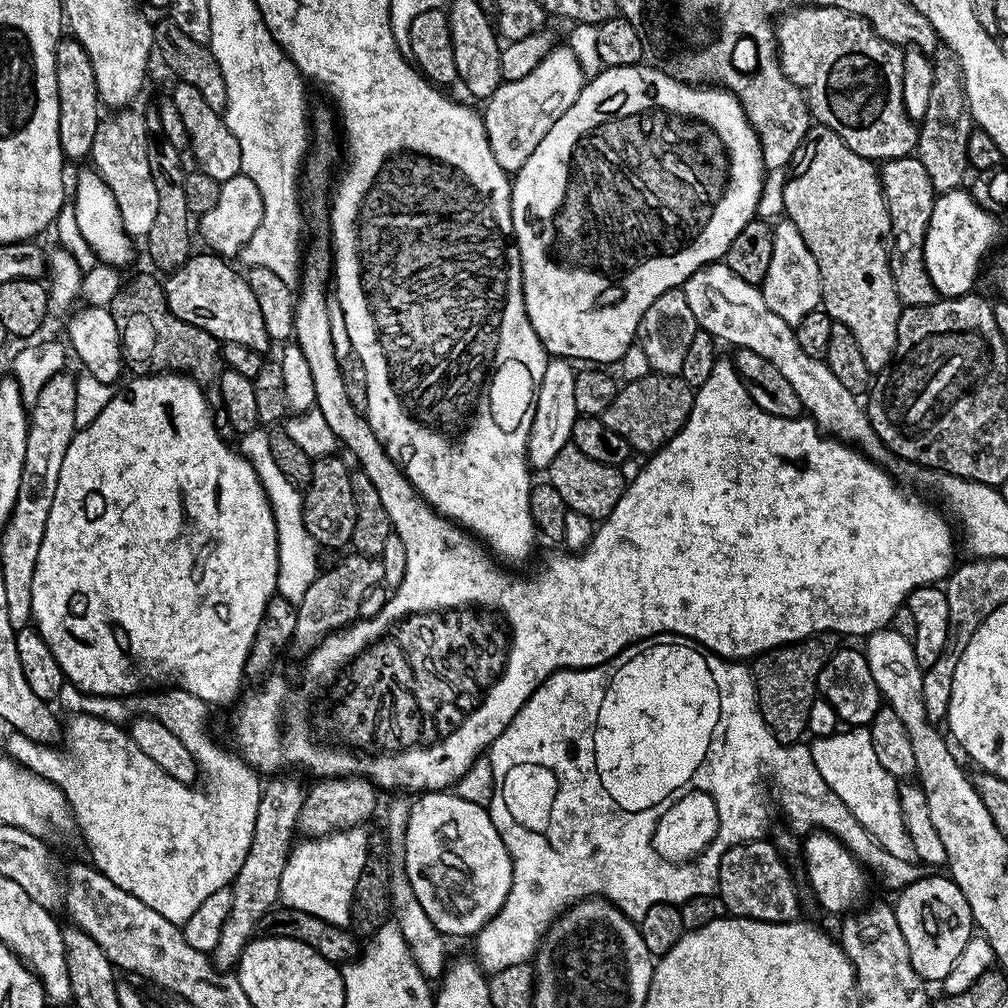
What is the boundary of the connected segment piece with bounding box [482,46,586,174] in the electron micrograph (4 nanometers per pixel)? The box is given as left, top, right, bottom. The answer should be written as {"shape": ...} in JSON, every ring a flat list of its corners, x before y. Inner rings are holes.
{"shape":[[556,46,538,62,538,66,535,66,530,74,526,74,524,78,517,81,504,81,500,84,498,90,494,90,494,94,488,97,482,108,486,138,490,142,490,150,494,150,494,158,498,158,498,166,502,166,509,174,516,173,526,162,526,158,530,158,530,154,534,154,538,142,542,142,542,138,546,138,546,134,550,134,550,126,554,126,554,122,558,122,558,118,562,118,562,114,566,114,566,110,570,110,570,106,574,106,585,83,584,71,578,58,574,58,571,47]]}

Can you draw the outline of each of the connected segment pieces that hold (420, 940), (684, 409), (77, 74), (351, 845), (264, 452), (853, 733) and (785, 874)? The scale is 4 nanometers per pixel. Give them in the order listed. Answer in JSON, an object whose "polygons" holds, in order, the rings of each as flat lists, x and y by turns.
{"polygons":[[[396,794,393,796,396,797,389,802,388,809,384,812,384,824,388,827,386,859,390,870,390,894,394,909,394,923,399,928,402,938,406,938,406,946,410,950,414,962,422,970,422,974,429,978,440,978,443,977,446,967,446,959,444,960,446,940,430,922,430,918,426,918,426,910,422,910,422,902,418,902,418,898,414,894,414,886,410,886,410,878,404,869,404,839,406,838,406,826,410,822,412,805,407,795]],[[651,374,625,383,617,391,614,402,610,402,602,418,606,426,610,426,610,430,617,434,622,434,622,438,626,438,626,442,637,453,651,454,668,444,670,438,682,430,692,409,693,395,694,390,683,376]],[[75,38,61,39,56,45,54,74,58,82,58,140,62,154,69,161,87,161,92,154,94,134,98,134,102,105,98,82,94,78,94,66,90,64,90,54,86,54,86,50]],[[363,827,350,828,342,832,330,832,326,836,305,839,305,844,297,843,291,849,291,855,282,872,280,900,283,907,306,910,306,914,314,914,314,918,322,918,331,924,347,925,352,910,354,886,358,882,360,871,364,869,364,863,370,858,368,836,364,831]],[[263,427,250,430,244,436,239,437,238,448,248,459,250,466,254,466,274,514,274,526,278,534,278,582,276,583,276,591,279,595,285,596,291,604,297,605,302,602,302,596,322,568,319,556,321,553,318,551,314,538,310,538,310,530,306,530,304,498,301,489,296,488,294,482,290,482,290,478,286,478,286,474,282,474,282,469,277,466,270,451,268,432]],[[852,726,847,730,838,730,833,736,818,736,811,741,810,747,818,774,822,774,822,778,826,778,826,786,830,786,830,790,846,802,846,810,850,810,850,814,854,814,854,818,858,818,866,831,886,850,890,850,894,858,915,861,914,842,906,830,900,805,900,784,897,777,888,773,882,762,878,762,868,728]],[[771,839,748,840,744,844,735,844,726,850,720,863,720,886,718,894,725,909,731,915,744,916,748,920,765,920,771,924,785,924,797,919,800,913,800,896,796,893,796,880,787,868,785,857,776,849]]]}

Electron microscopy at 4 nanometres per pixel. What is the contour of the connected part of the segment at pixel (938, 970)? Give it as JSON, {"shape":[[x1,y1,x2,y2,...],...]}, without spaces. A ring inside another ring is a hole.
{"shape":[[926,874,909,888,903,889,894,900,898,926,906,946,910,950,910,962,914,970,926,982,943,982,954,966,962,946,974,934,972,911,958,886,947,875]]}

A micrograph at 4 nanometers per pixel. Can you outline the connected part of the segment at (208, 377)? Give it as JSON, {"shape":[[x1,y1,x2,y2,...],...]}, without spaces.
{"shape":[[144,272,133,280,125,279,118,294,114,294,110,305,114,322,120,331,120,347,124,349,124,363,133,368,136,376,150,376,175,372,189,376,200,387,208,407,222,409,220,379,225,370,224,353,221,341,190,322,182,322,168,309,164,285,155,280,150,273]]}

